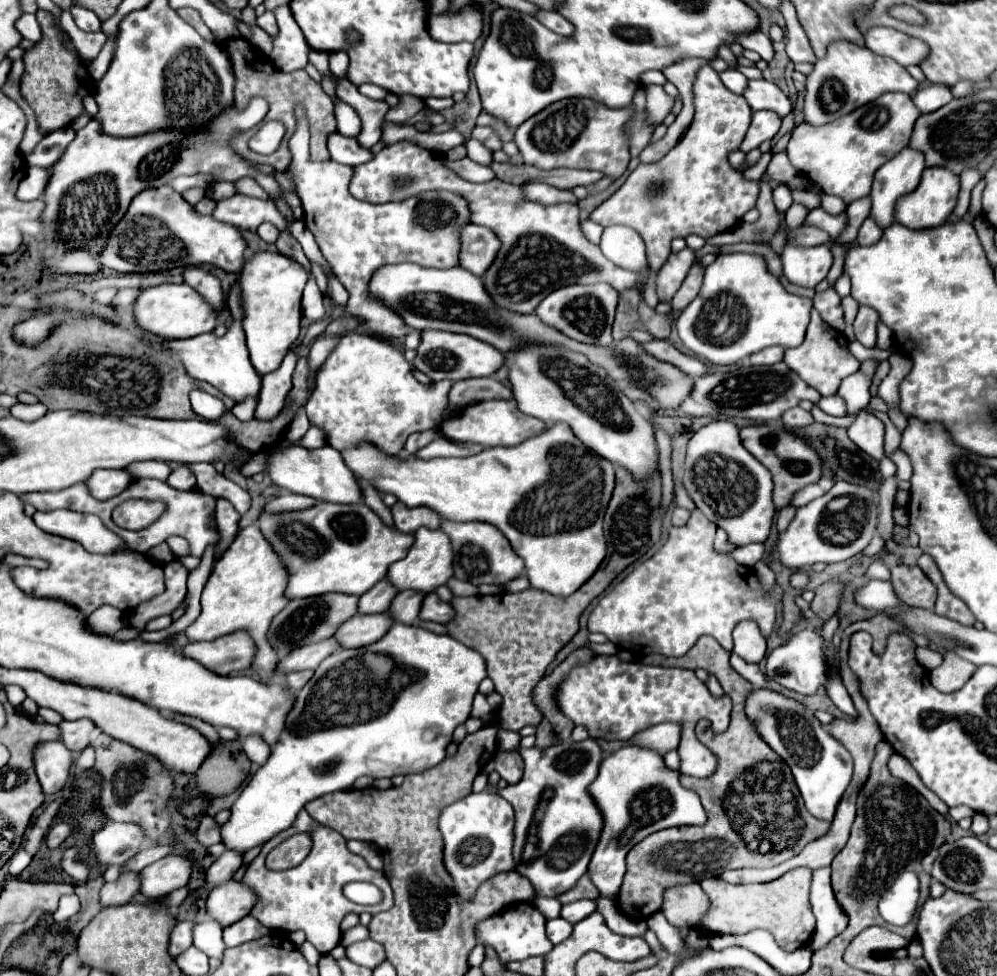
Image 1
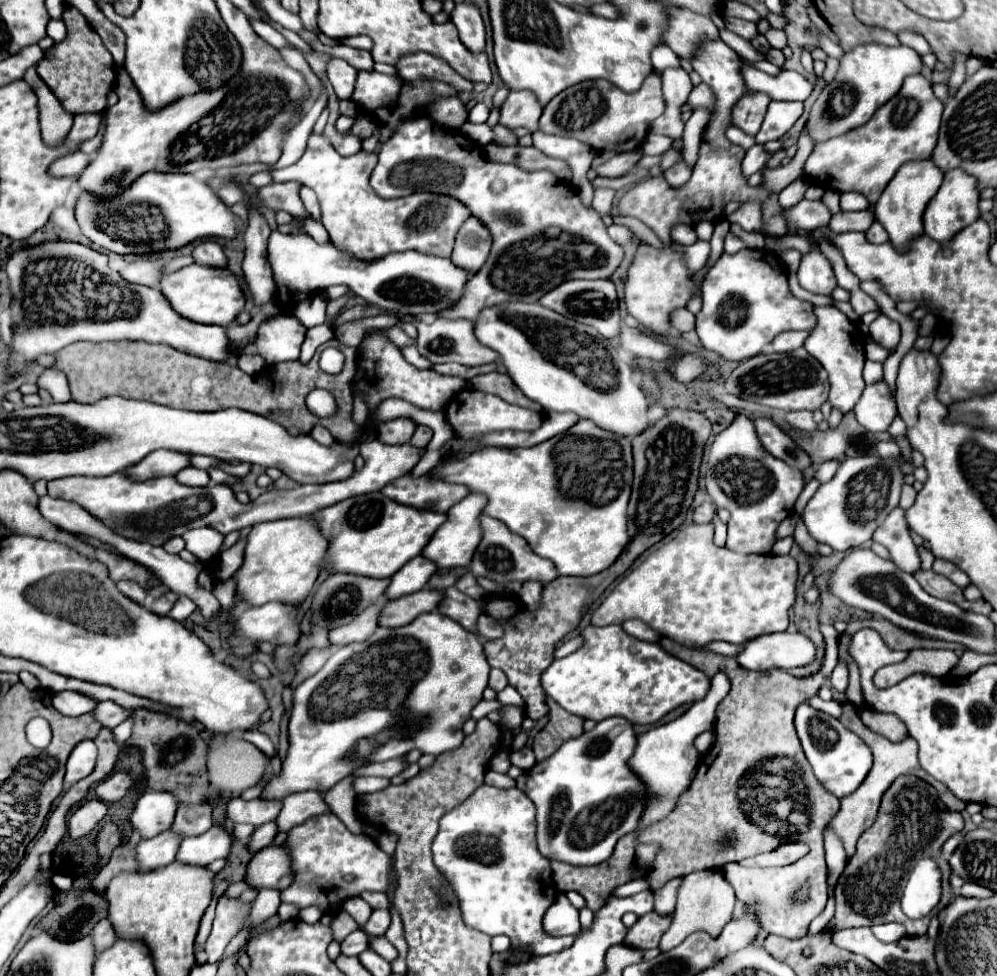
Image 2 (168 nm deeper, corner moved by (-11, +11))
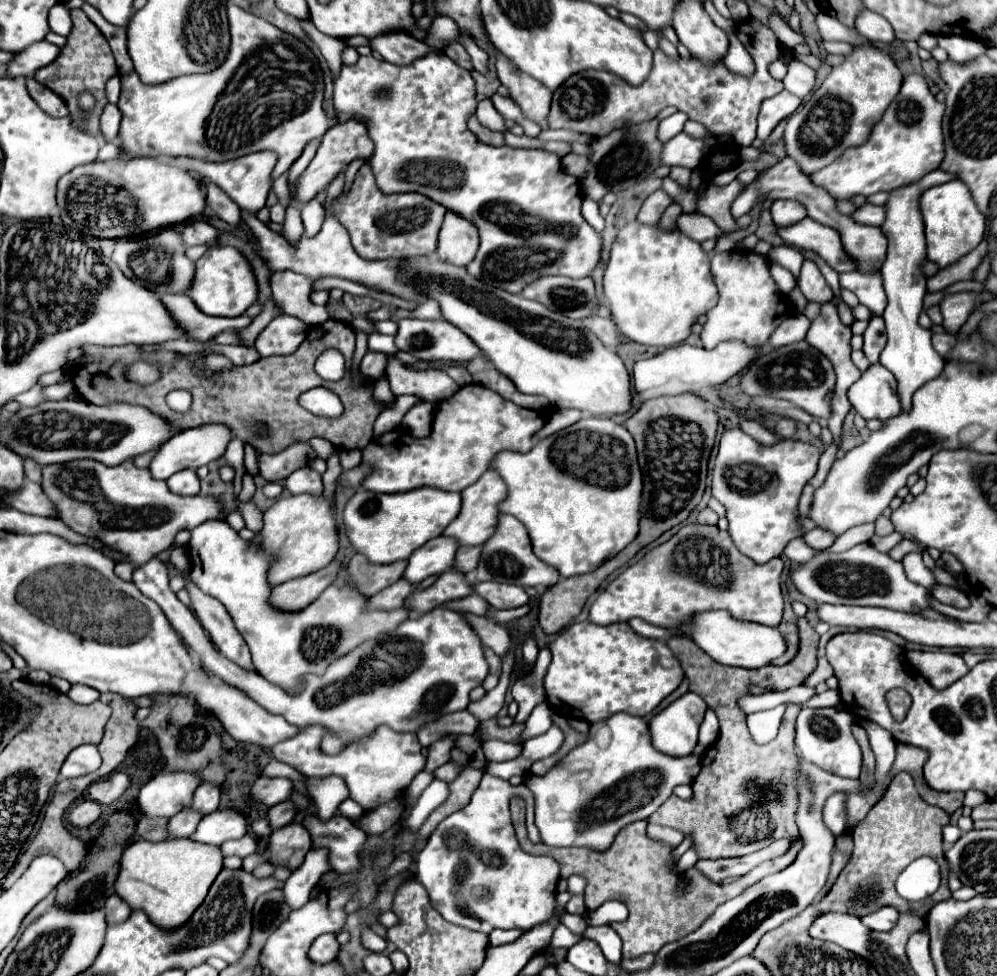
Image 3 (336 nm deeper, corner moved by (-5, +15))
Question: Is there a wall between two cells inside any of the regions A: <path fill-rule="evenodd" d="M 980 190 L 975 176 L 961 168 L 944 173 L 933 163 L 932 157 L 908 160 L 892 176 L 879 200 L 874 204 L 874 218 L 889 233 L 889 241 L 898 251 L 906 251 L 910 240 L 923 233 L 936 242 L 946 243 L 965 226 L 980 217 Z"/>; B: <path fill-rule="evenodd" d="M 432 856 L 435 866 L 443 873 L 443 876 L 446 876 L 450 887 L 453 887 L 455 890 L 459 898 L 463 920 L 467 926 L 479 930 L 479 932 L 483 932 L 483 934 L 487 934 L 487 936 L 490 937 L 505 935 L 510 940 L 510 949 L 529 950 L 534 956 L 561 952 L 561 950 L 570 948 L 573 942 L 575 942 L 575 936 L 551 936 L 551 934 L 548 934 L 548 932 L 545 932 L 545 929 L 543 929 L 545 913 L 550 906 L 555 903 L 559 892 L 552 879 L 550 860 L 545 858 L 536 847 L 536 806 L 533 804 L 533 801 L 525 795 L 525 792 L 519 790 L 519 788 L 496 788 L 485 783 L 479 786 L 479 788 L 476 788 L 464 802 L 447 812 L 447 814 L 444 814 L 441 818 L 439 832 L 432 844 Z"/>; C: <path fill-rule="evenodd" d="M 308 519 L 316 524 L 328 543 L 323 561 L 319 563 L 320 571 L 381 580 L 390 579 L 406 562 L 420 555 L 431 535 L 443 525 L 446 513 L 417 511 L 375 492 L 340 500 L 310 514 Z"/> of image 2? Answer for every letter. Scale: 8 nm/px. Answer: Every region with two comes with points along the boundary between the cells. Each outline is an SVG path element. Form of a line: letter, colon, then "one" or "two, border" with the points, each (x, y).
A: two, border (944, 173), (938, 190), (928, 200), (923, 210), (921, 220), (924, 232)
B: one
C: one

